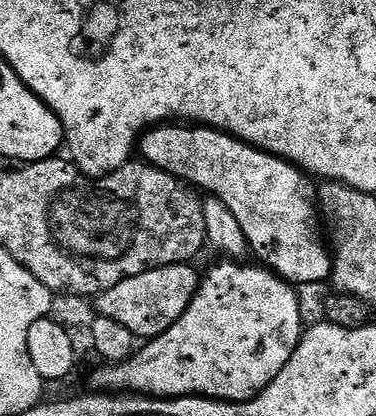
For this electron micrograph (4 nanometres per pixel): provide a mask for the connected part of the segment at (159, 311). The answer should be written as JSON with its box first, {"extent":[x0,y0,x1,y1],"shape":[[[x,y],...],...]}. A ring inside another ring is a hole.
{"extent":[100,264,200,339],"shape":[[[189,264],[165,265],[159,269],[150,269],[139,277],[130,277],[121,281],[115,289],[109,289],[104,295],[106,301],[100,310],[101,316],[108,317],[120,324],[134,339],[153,339],[166,333],[188,311],[192,299],[198,293],[200,273],[190,269]]]}

